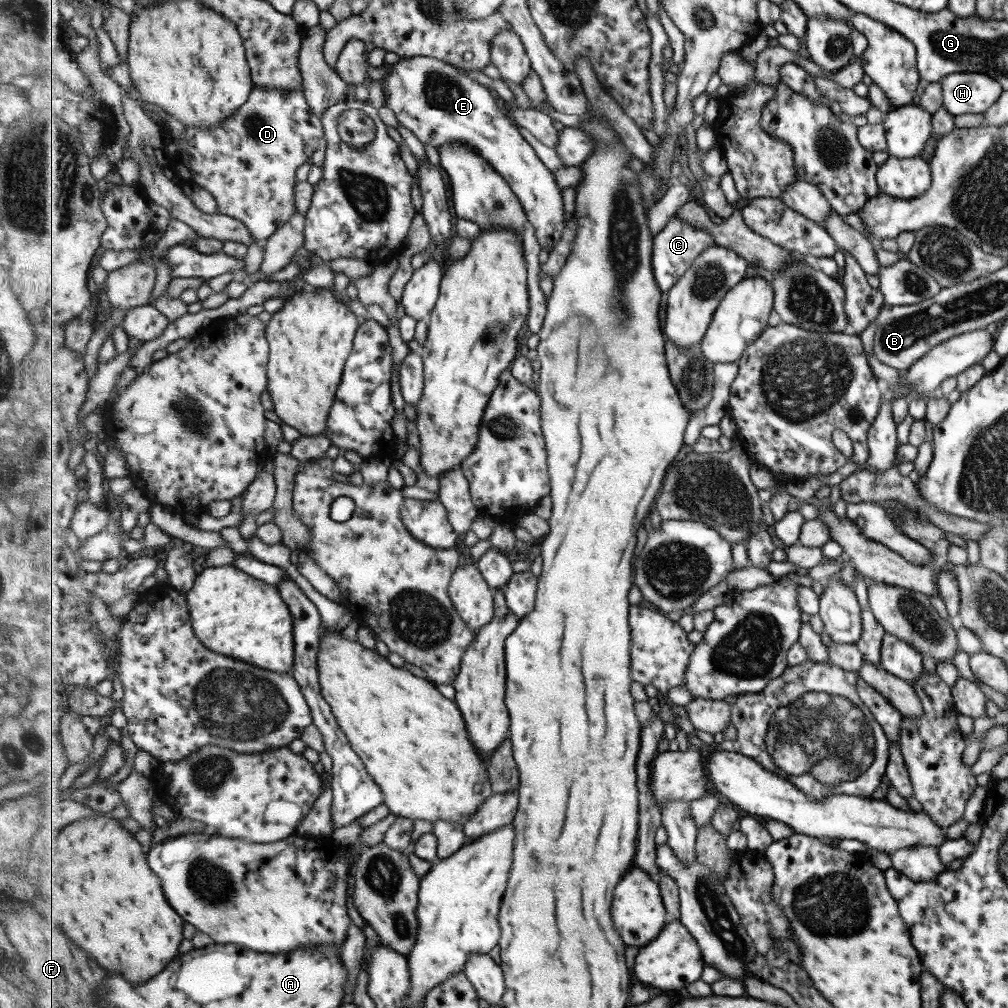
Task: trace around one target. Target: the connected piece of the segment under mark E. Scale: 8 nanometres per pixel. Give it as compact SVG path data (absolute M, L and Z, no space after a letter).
M417 56L413 58L401 57L395 65L384 63L383 90L387 98L386 106L390 108L398 122L412 130L421 142L430 144L439 150L440 146L449 143L463 143L478 150L501 173L501 176L509 182L512 192L515 193L524 206L528 221L535 229L535 236L543 248L554 249L563 239L566 230L566 208L564 193L557 178L550 168L539 158L533 145L511 123L511 119L505 115L504 104L501 104L493 94L491 88L481 86L479 82L472 80L459 67L453 66L439 58L432 56Z

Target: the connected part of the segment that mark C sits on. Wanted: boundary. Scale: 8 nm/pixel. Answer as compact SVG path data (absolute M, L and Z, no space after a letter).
M676 215L671 218L667 227L655 237L653 247L653 268L657 284L662 292L669 293L677 281L692 267L693 261L699 258L705 249L713 245L720 245L720 243L716 242L715 237L709 235L707 231L697 229L686 220L680 220Z

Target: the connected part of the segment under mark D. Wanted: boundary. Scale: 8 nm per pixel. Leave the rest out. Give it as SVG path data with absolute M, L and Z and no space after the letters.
M132 82L129 94L133 100L142 101L145 109L158 117L158 124L163 128L163 151L166 154L167 168L173 169L184 182L196 183L207 190L217 202L217 212L239 219L259 242L266 241L297 212L295 207L295 184L297 184L299 167L310 162L311 156L319 148L319 140L325 138L324 124L308 104L304 90L263 89L254 86L251 97L233 116L218 126L202 128L187 126L166 110L146 102L139 89Z

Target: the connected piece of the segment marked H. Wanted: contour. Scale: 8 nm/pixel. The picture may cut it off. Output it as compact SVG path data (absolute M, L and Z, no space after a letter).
M963 70L946 74L939 81L942 107L953 116L983 113L1003 92L991 79L984 74Z

